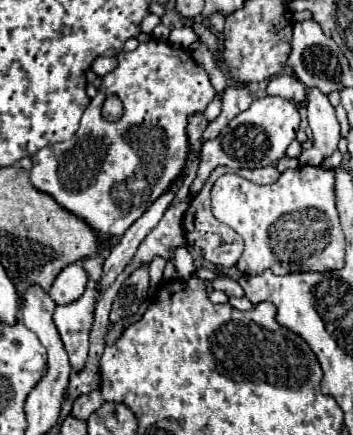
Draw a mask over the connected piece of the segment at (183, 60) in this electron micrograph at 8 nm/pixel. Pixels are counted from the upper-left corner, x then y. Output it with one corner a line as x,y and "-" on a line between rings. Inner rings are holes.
151,39
147,43
139,43
135,51
123,51
117,59
119,65
103,77
97,95
85,109
79,131
71,139
47,145
31,157
33,187
51,195
61,207
65,207
65,211
85,221
97,233
101,245
99,255
81,261
89,279
81,299
57,305
53,313
55,327
61,335
73,371
81,371
81,367
85,367
93,307
99,297
97,285
105,257
111,249
109,241
113,237
121,237
183,173
189,153
187,119
197,111
205,111
215,95
207,71
195,63
185,49
177,49
165,41
-
109,95
117,95
125,107
123,117
115,123
105,121
101,115
103,101

